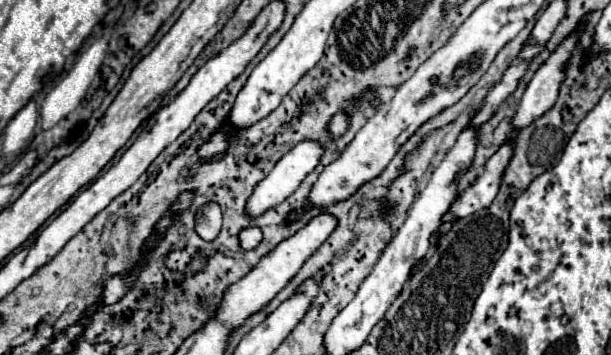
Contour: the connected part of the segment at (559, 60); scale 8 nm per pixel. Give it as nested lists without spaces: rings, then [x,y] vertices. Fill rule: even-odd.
[[[571,33],[557,51],[537,69],[535,77],[531,79],[529,87],[523,93],[523,99],[517,107],[517,113],[513,115],[513,127],[521,129],[529,123],[533,123],[537,117],[541,117],[545,111],[549,111],[557,99],[559,85],[565,77],[565,63],[569,61],[571,49],[577,45],[579,33]]]

